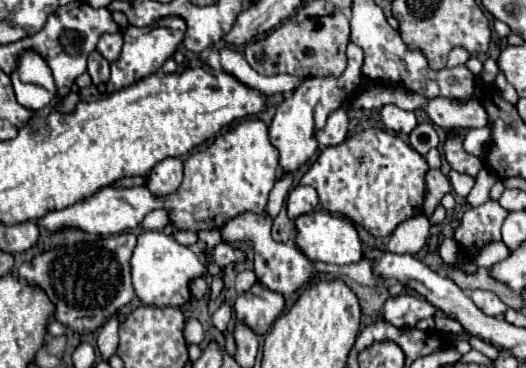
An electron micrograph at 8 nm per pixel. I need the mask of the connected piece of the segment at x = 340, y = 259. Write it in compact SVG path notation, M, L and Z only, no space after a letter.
M309 212L303 214L295 220L297 224L297 246L301 248L301 252L311 258L311 260L321 260L321 262L329 262L329 264L337 264L337 266L345 266L345 264L355 264L359 260L363 260L363 240L357 232L357 226L345 218L333 216L329 212Z

